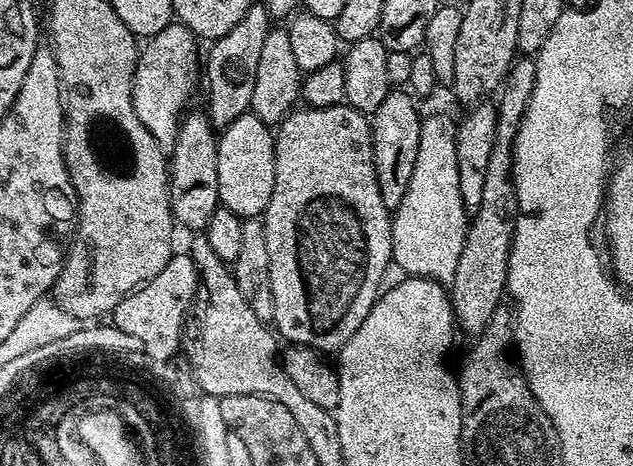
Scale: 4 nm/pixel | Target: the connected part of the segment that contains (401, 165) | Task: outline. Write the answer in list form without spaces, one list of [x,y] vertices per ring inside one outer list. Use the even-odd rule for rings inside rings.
[[[395,88],[369,118],[376,183],[380,183],[380,199],[384,199],[384,207],[391,211],[400,207],[404,195],[408,192],[420,150],[420,133],[424,117],[422,113],[418,114],[417,103],[406,92],[405,88]]]

